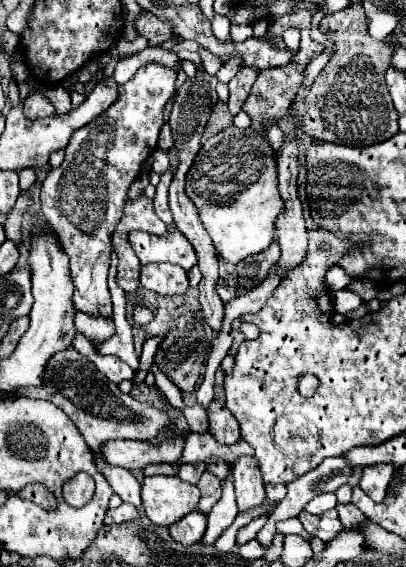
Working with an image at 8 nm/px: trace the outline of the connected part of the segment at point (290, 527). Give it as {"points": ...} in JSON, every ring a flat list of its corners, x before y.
{"points":[[290,518,284,521,279,521,276,523,276,530,283,534,296,534,300,535,302,538,309,541,311,539,311,535,304,529,300,520,295,518]]}

